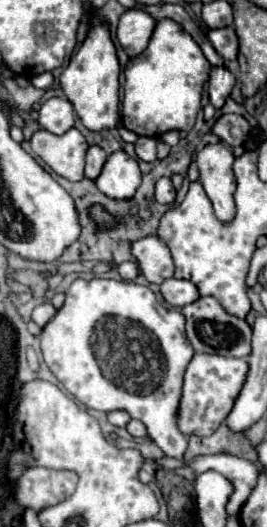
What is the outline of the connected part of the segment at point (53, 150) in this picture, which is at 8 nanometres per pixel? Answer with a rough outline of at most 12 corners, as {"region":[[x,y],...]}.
{"region":[[38,129],[30,147],[64,179],[84,179],[88,143],[78,129]]}

